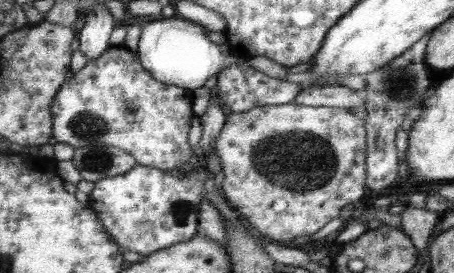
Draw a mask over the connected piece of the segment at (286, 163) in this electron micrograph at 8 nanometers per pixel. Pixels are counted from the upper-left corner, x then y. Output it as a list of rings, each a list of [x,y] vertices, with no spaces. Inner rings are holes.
[[[282,104],[276,106],[260,106],[250,110],[229,114],[224,125],[213,143],[212,152],[218,156],[221,162],[224,178],[221,182],[223,198],[226,198],[228,205],[240,216],[243,223],[252,231],[261,234],[261,237],[271,242],[286,245],[292,242],[296,236],[309,236],[322,228],[326,222],[338,217],[338,212],[346,204],[355,204],[358,198],[364,194],[364,156],[367,156],[367,148],[364,148],[364,124],[362,119],[347,109],[332,107],[297,106],[296,104]]]

